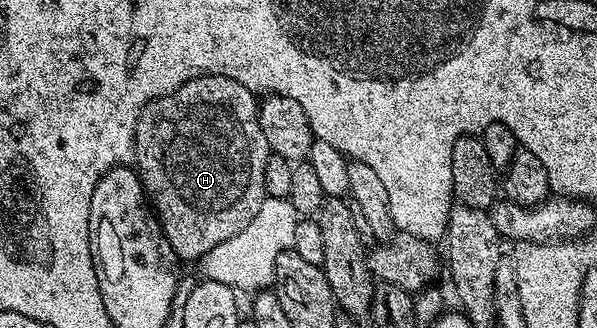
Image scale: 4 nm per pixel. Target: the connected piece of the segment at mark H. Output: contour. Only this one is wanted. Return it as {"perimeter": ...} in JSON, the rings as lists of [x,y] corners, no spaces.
{"perimeter":[[[199,76],[169,96],[151,100],[136,123],[134,167],[144,194],[181,261],[207,257],[214,246],[235,241],[239,232],[252,224],[266,201],[266,162],[269,158],[266,134],[262,134],[257,93],[242,82],[225,76]]]}

